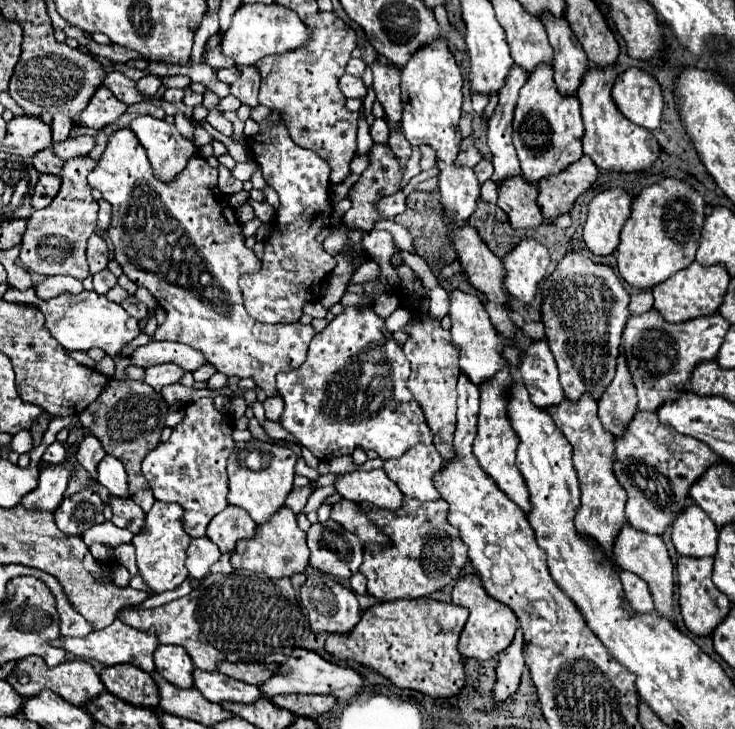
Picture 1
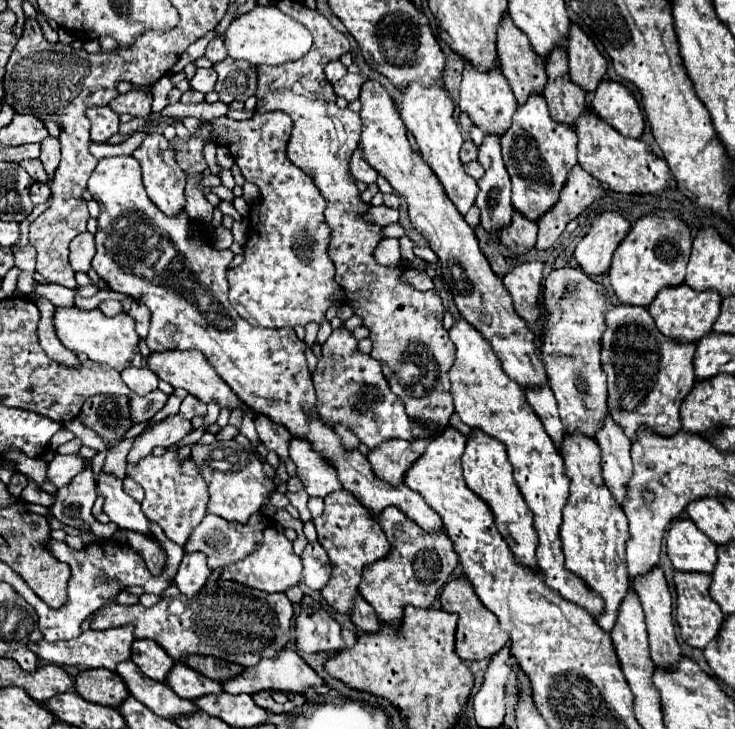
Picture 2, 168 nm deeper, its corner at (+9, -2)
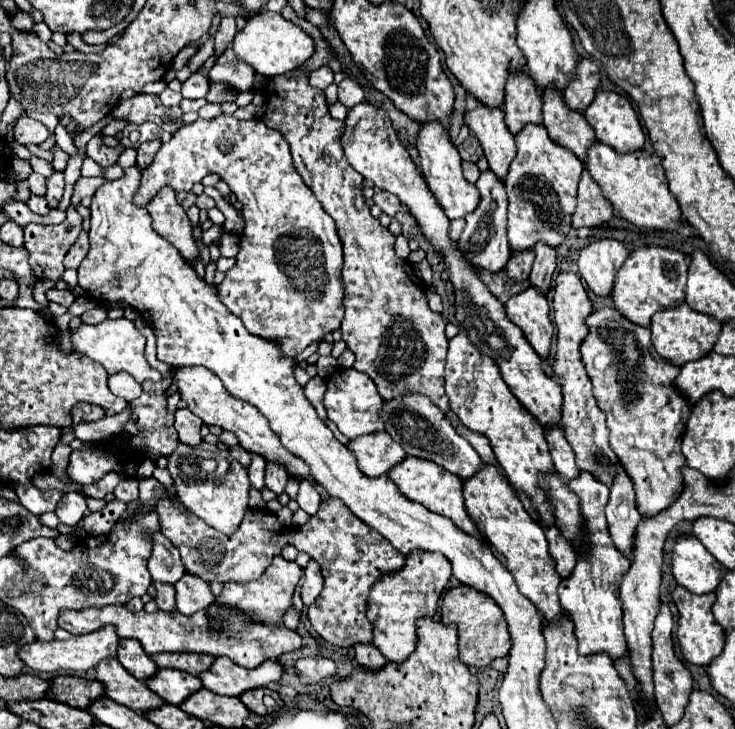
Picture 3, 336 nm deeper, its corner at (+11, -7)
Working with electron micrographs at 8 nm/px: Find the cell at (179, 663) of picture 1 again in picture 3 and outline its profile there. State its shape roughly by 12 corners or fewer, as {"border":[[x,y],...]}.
{"border":[[122,639],[118,661],[140,681],[158,665],[136,639]]}

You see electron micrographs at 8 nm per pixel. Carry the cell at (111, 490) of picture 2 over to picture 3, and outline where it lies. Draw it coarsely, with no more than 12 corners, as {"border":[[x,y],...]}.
{"border":[[156,531],[150,535],[148,571],[154,581],[184,575],[180,553]]}

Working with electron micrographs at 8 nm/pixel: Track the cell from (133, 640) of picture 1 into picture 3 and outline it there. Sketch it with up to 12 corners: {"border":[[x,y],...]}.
{"border":[[116,627],[34,641],[18,657],[34,671],[88,671],[118,653]]}

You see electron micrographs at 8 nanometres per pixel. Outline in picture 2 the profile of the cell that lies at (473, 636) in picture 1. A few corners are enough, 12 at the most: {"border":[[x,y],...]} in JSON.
{"border":[[468,578],[450,580],[440,602],[458,614],[456,654],[486,660],[510,636]]}

